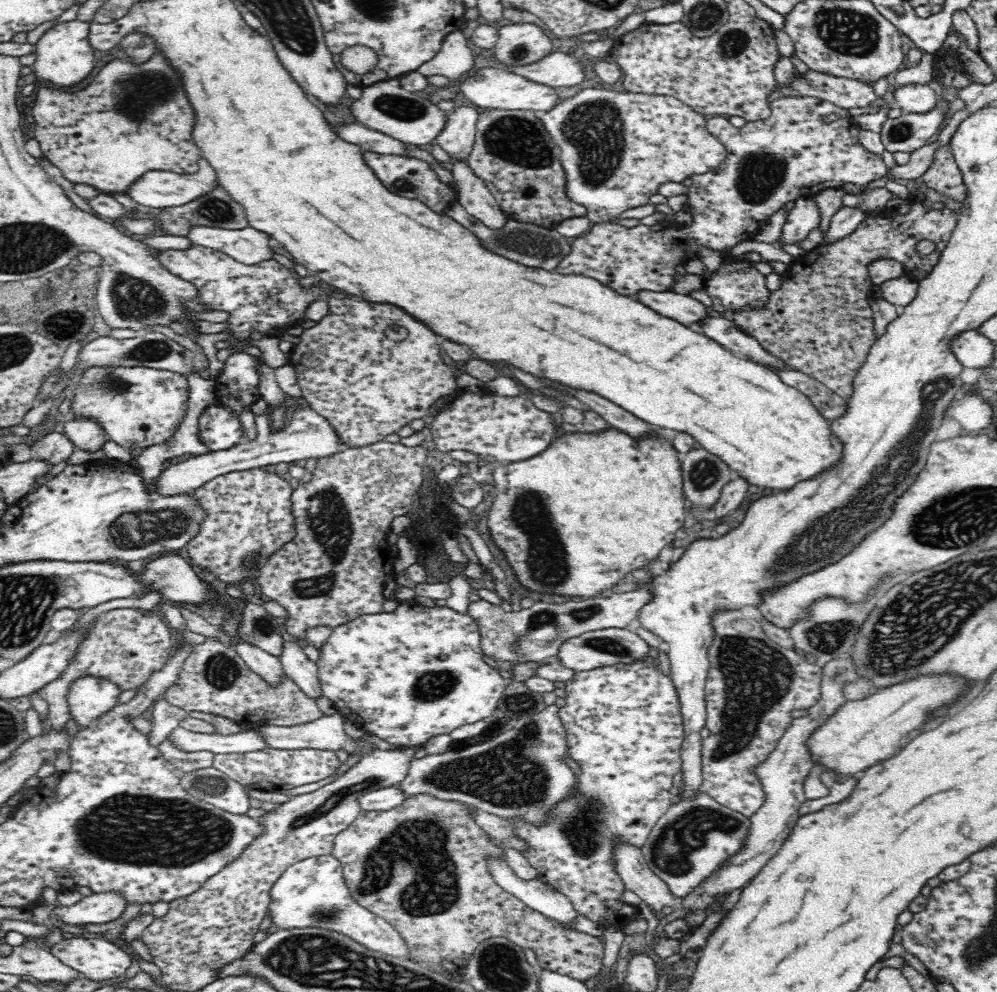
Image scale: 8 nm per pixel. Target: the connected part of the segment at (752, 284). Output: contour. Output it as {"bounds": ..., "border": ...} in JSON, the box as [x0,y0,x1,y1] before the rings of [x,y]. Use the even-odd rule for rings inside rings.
{"bounds":[702,253,772,314],"border":[[[726,253],[714,272],[704,272],[704,288],[702,290],[712,300],[710,309],[720,314],[748,309],[767,310],[767,302],[772,291],[766,286],[766,275],[760,273],[754,265],[755,263],[748,262],[742,256],[735,257],[731,253]]]}

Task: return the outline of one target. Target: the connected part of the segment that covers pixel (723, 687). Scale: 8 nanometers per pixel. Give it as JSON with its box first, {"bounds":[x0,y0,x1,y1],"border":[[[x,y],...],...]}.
{"bounds":[700,610,822,817],"border":[[[739,610],[718,611],[713,618],[715,635],[707,654],[710,668],[704,686],[706,726],[710,734],[702,739],[700,786],[722,806],[750,817],[764,804],[764,789],[750,768],[766,760],[776,748],[792,722],[792,710],[808,708],[818,702],[822,669],[820,664],[810,663],[796,651],[770,640],[756,619],[750,618],[746,624],[742,622],[744,618]]]}

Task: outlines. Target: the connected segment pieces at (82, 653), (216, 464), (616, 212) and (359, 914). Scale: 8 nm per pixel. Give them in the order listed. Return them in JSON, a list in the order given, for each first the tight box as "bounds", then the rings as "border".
[{"bounds":[43,608,173,728],"border":[[[118,608],[101,614],[93,623],[94,628],[87,639],[81,642],[77,654],[61,677],[43,687],[53,728],[64,728],[70,720],[70,716],[65,713],[64,701],[72,680],[78,676],[99,676],[117,684],[122,690],[130,690],[143,685],[160,666],[166,664],[166,658],[173,652],[169,626],[157,612],[153,616],[145,616],[136,609]]]},{"bounds":[158,403,340,495],"border":[[[294,403],[292,416],[288,426],[281,431],[273,432],[268,421],[268,414],[255,416],[256,436],[246,443],[238,443],[228,450],[211,451],[197,455],[168,466],[162,470],[158,481],[158,491],[162,495],[174,495],[192,493],[197,489],[207,487],[208,483],[228,472],[236,472],[250,469],[267,469],[278,462],[294,462],[306,458],[320,458],[328,454],[340,452],[340,439],[333,432],[331,425],[312,410],[308,405]]]},{"bounds":[540,88,727,224],"border":[[[586,88],[582,92],[576,94],[568,99],[564,99],[558,103],[552,110],[545,112],[540,118],[546,130],[551,134],[555,144],[560,148],[560,164],[566,173],[566,194],[572,202],[584,206],[586,208],[586,218],[590,219],[592,224],[605,223],[608,221],[614,221],[618,219],[618,216],[624,212],[624,210],[630,210],[634,206],[642,206],[642,204],[648,204],[650,196],[658,192],[658,186],[664,184],[664,182],[680,183],[686,178],[691,177],[693,174],[704,174],[708,171],[714,171],[718,168],[719,164],[726,158],[727,151],[723,144],[712,134],[708,132],[706,128],[706,117],[704,115],[696,113],[688,105],[685,105],[682,101],[674,97],[668,97],[664,95],[650,95],[644,93],[631,93],[631,92],[619,92],[608,91],[598,88]]]},{"bounds":[269,854,409,959],"border":[[[331,854],[306,858],[304,861],[292,864],[292,866],[276,880],[274,886],[271,888],[272,902],[269,905],[269,913],[273,924],[280,926],[280,928],[284,930],[316,926],[318,928],[334,930],[337,933],[349,936],[352,940],[359,942],[362,946],[370,950],[409,959],[408,947],[404,944],[404,939],[400,937],[400,933],[398,933],[390,923],[386,922],[384,918],[372,913],[372,911],[369,911],[355,902],[344,882],[342,872],[343,869],[340,862],[334,858],[334,856],[331,856]]]}]

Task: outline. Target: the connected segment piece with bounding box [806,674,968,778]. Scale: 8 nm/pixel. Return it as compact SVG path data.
M930 674L930 676L916 676L908 682L898 682L894 686L886 686L882 690L874 690L870 696L858 702L844 702L840 710L832 714L832 718L820 724L808 736L808 751L813 765L824 766L824 770L834 770L840 778L854 776L880 760L892 758L902 740L906 740L912 732L924 728L928 714L936 712L940 706L954 702L960 692L968 686L966 678L948 676L948 674Z

